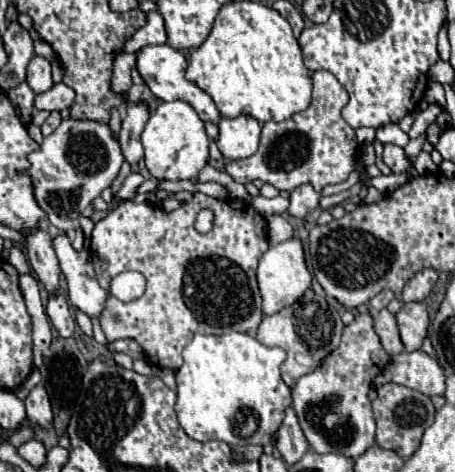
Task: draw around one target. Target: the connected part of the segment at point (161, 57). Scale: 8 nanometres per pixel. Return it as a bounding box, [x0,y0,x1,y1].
[138,44,222,124]

